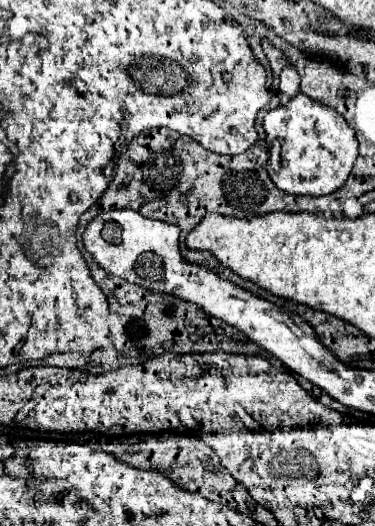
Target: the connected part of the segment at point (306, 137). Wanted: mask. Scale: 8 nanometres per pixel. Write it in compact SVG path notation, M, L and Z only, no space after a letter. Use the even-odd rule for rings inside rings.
M298 94L288 104L266 112L264 130L282 144L280 170L270 172L274 186L294 196L324 196L344 186L352 166L358 158L356 134L346 120L328 106L312 102L308 96Z

